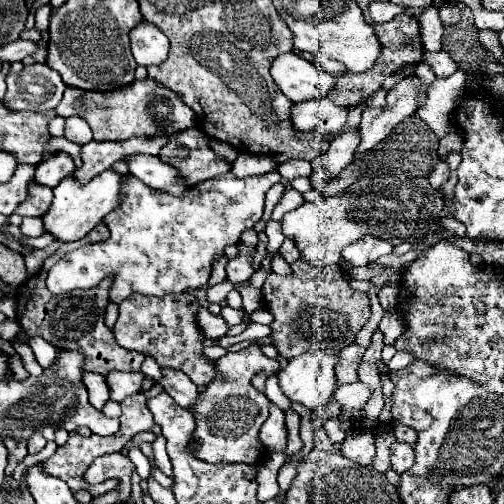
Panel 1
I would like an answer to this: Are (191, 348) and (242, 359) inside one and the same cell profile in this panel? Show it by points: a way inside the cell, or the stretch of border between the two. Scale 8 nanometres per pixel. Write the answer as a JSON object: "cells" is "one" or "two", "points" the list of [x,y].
{"cells":"two","points":[[201,389],[204,388],[206,384],[209,384],[209,381],[212,381],[216,377],[215,364],[213,363],[213,361]]}

